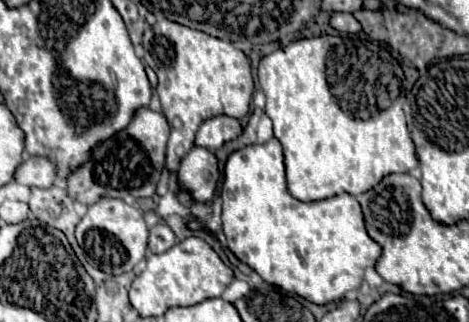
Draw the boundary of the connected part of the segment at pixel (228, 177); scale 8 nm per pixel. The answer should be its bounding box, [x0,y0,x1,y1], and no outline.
[221,137,381,305]

